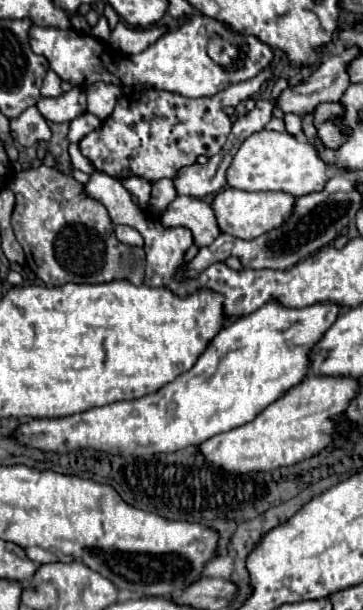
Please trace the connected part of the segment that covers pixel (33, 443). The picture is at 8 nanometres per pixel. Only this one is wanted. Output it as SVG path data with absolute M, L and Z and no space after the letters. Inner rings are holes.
M269 301L223 327L195 367L157 393L133 401L117 401L63 419L33 419L19 425L17 439L29 447L57 453L93 447L121 455L143 455L175 453L189 445L199 445L219 433L251 423L265 407L297 387L311 371L313 349L337 321L341 309L337 303L315 303L293 309L279 301ZM171 401L177 405L173 415L167 413L167 403Z

